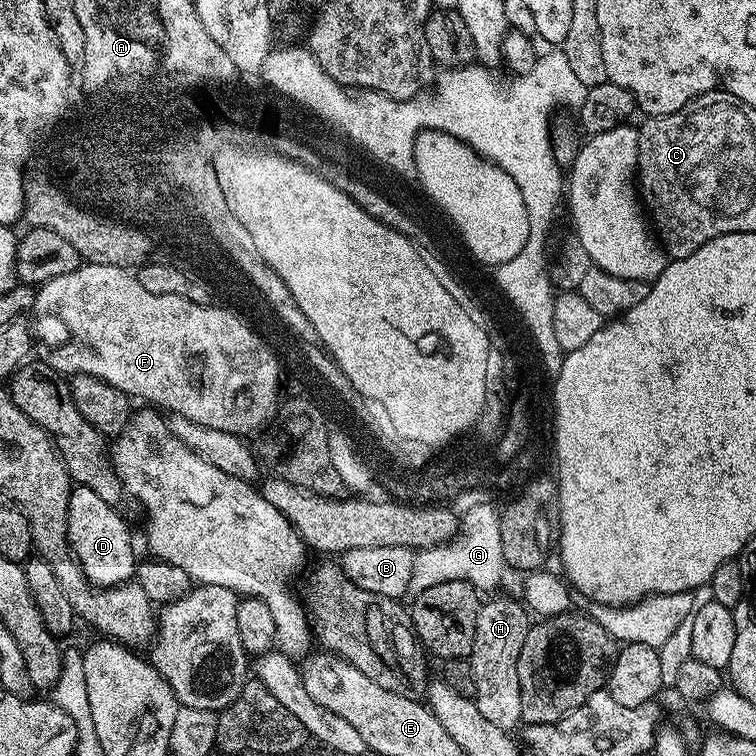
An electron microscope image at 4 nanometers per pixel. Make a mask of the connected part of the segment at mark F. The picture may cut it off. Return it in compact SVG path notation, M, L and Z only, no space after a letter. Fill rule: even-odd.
M81 263L80 267L74 269L70 274L62 274L58 278L50 278L44 284L35 289L36 301L32 304L34 313L34 336L48 347L48 353L42 356L43 363L48 364L58 374L79 374L81 376L93 376L102 382L114 386L120 392L125 392L130 398L136 396L148 406L155 406L157 409L165 410L171 415L181 415L196 422L198 426L209 427L210 430L226 431L230 430L230 412L234 416L250 418L252 414L260 414L262 410L262 394L260 390L274 390L276 384L276 364L273 364L272 356L266 351L265 346L260 344L256 336L252 336L247 328L241 324L241 320L236 320L236 316L230 315L231 309L228 306L222 308L212 308L211 303L199 304L190 302L190 298L182 298L178 294L150 294L150 290L142 287L142 282L127 268L118 266L102 266L101 264ZM48 316L53 316L60 324L48 324Z

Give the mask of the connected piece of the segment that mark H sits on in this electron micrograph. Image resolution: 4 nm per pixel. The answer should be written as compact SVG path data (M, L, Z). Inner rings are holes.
M492 600L481 603L476 637L472 647L474 670L474 697L478 711L494 726L512 730L521 723L522 694L518 686L518 654L530 627L530 616L525 605L516 600ZM529 618L529 620L528 620Z

